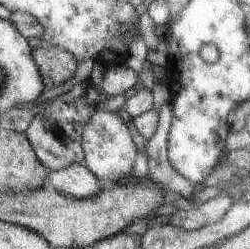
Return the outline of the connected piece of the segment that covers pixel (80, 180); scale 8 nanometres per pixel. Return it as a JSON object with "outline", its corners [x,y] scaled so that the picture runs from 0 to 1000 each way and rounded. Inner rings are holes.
{"outline":[[[324,659],[188,691],[184,719],[216,759],[284,795],[360,795],[400,751],[400,731]]]}

